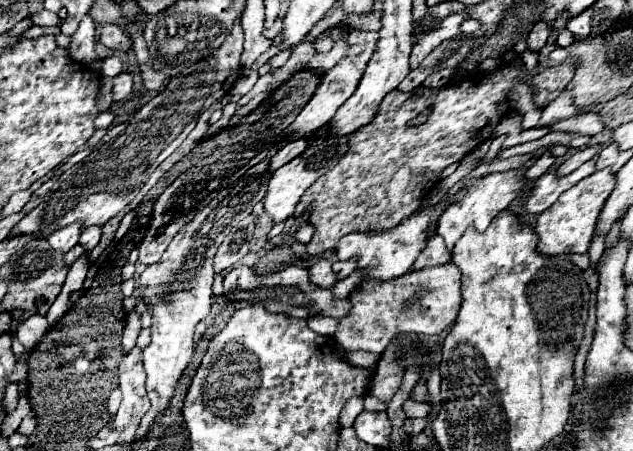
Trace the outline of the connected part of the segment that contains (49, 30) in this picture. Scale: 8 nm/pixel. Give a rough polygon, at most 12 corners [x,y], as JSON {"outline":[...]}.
{"outline":[[59,27],[27,29],[21,39],[33,39],[41,35],[57,35]]}

